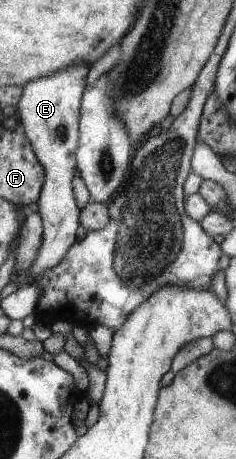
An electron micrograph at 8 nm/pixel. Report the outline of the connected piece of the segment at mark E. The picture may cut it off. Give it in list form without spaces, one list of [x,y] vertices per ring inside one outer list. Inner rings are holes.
[[[81,61],[53,75],[37,77],[37,80],[29,81],[29,84],[21,87],[21,99],[17,103],[21,130],[31,143],[45,173],[38,211],[43,225],[43,237],[35,261],[29,269],[29,284],[43,273],[56,268],[77,237],[75,233],[79,229],[79,209],[75,205],[71,181],[75,177],[75,167],[79,167],[76,150],[79,148],[80,138],[80,106],[87,91],[90,71],[89,66]]]

